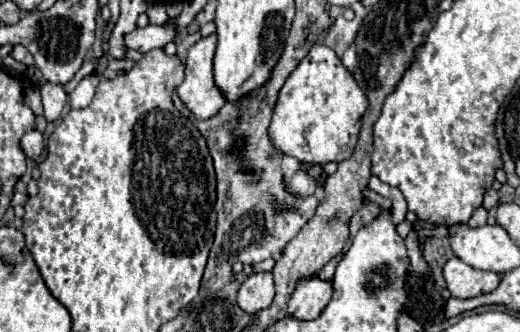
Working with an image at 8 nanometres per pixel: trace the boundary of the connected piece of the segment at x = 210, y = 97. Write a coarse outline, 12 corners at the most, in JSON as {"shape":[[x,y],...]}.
{"shape":[[216,35],[190,47],[176,89],[196,119],[226,103],[214,85]]}

